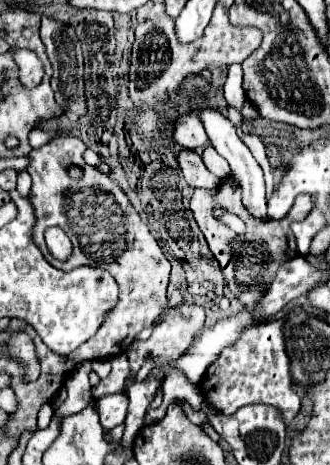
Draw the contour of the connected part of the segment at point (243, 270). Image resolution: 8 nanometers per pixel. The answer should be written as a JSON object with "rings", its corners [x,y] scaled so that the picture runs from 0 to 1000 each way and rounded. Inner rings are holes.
{"rings":[[[700,376],[645,411],[591,406],[591,415],[579,424],[579,454],[591,462],[603,492],[615,497],[615,505],[627,514],[639,544],[652,548],[652,557],[670,570],[670,583],[682,591],[682,604],[688,604],[700,630],[748,665],[767,665],[767,656],[779,656],[779,647],[791,647],[791,630],[803,630],[803,622],[815,617],[815,604],[827,604],[852,566],[906,548],[894,535],[894,518],[888,518],[888,501],[876,497],[876,484],[864,484],[858,475],[827,475],[827,471],[779,475],[779,467],[767,467],[736,445],[730,402],[712,394],[712,385]],[[645,445],[688,449],[694,458],[712,458],[742,475],[748,497],[742,497],[742,505],[730,505],[730,518],[718,518],[724,505],[712,505],[712,497],[700,497],[670,471],[658,471],[645,462]]]}

